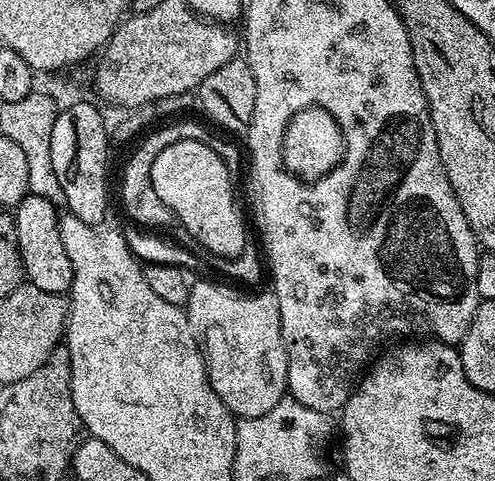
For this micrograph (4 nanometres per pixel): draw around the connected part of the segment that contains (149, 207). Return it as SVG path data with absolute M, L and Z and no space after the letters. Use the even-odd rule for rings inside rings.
M172 120L167 124L157 125L155 129L145 133L139 139L139 142L141 141L140 147L129 156L128 163L124 166L124 175L120 178L120 198L124 201L125 212L132 217L130 218L131 221L138 227L151 228L156 232L167 231L170 226L170 215L166 204L162 204L162 200L158 200L158 192L154 192L154 184L152 183L152 169L154 168L154 160L158 160L158 152L163 152L164 149L170 148L170 144L178 144L182 140L198 140L210 148L216 146L214 152L218 152L218 156L222 156L222 160L228 158L225 162L228 171L236 172L240 166L240 158L242 162L241 147L239 150L234 143L227 142L223 138L224 136L219 133L216 133L217 135L211 134L200 122L176 121L180 120ZM168 124L169 126L164 126Z

